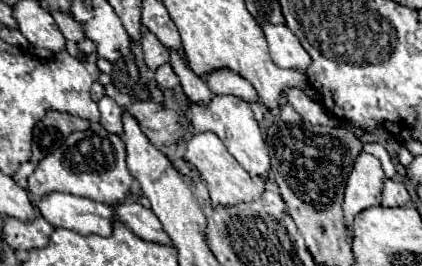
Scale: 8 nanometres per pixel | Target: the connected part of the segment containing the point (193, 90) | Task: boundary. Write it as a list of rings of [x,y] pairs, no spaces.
[[[170,51],[170,65],[172,65],[174,73],[178,75],[180,85],[182,85],[182,89],[188,95],[190,101],[208,103],[212,99],[212,93],[210,93],[208,85],[204,85],[204,81],[188,69],[188,65],[184,63],[184,59],[176,51]]]

